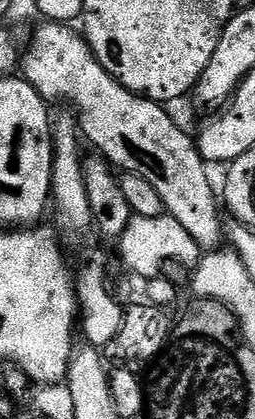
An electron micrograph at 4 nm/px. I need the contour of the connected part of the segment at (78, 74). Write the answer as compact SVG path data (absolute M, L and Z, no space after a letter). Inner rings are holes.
M45 21L41 23L41 26L33 33L33 38L30 39L29 45L27 41L27 48L23 53L23 72L24 80L29 81L35 87L35 91L40 97L45 98L46 102L54 103L53 101L70 101L73 104L72 112L75 114L77 124L80 132L83 134L84 140L89 141L93 145L97 145L96 152L100 156L104 157L110 165L113 166L114 170L120 171L121 173L134 173L135 175L143 175L143 179L147 179L147 183L151 183L151 187L155 187L155 191L159 191L159 199L163 199L165 204L165 213L170 217L179 219L179 223L183 223L183 231L187 231L189 240L195 242L196 245L202 249L202 251L213 251L218 248L217 245L220 241L223 241L223 220L221 221L221 213L217 210L217 201L219 205L219 193L213 190L213 185L209 182L209 173L207 170L207 163L202 159L201 152L197 150L197 142L192 136L188 137L179 126L173 122L173 117L168 113L164 104L152 101L146 97L140 97L137 93L132 93L129 89L124 89L123 86L113 76L103 68L103 66L97 61L96 55L93 53L93 48L89 45L88 41L85 40L84 36L80 32L77 33L68 24L59 21Z

